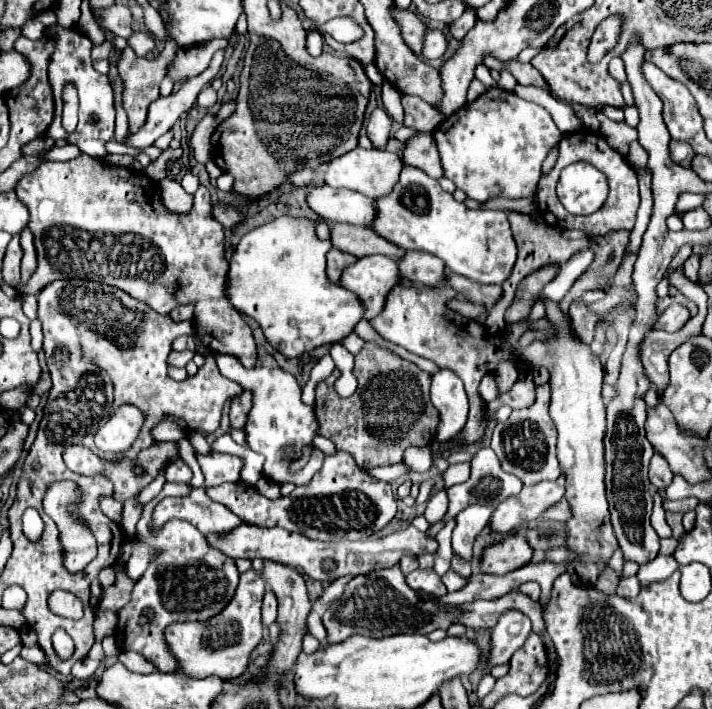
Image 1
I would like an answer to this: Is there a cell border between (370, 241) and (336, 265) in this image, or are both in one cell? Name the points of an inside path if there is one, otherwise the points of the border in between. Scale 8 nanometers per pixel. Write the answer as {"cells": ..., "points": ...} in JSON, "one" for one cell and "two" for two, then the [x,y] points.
{"cells":"two","points":[[333,247],[338,248],[338,250],[342,250],[342,252],[352,254],[352,256],[355,256],[359,259]]}

